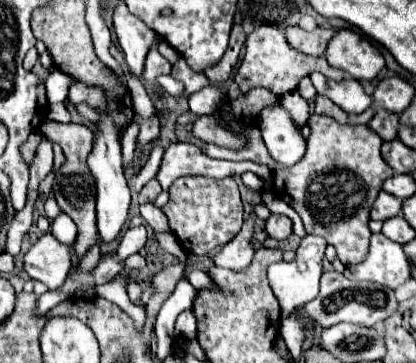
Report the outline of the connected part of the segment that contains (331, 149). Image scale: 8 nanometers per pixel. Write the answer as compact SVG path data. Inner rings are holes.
M222 105L216 113L216 119L222 127L230 129L232 133L242 133L248 137L248 145L240 151L224 149L214 143L204 143L202 153L212 159L234 162L253 161L268 165L274 171L274 195L284 199L296 213L302 217L304 227L310 235L324 237L330 245L336 247L338 259L344 265L362 263L368 255L370 247L370 209L372 203L382 189L382 183L394 175L394 171L384 163L380 155L382 139L368 127L368 125L340 125L336 119L328 115L312 113L308 117L310 137L306 141L306 155L292 167L278 167L272 163L258 127L238 127L234 123L228 105ZM280 189L284 195L280 195Z

